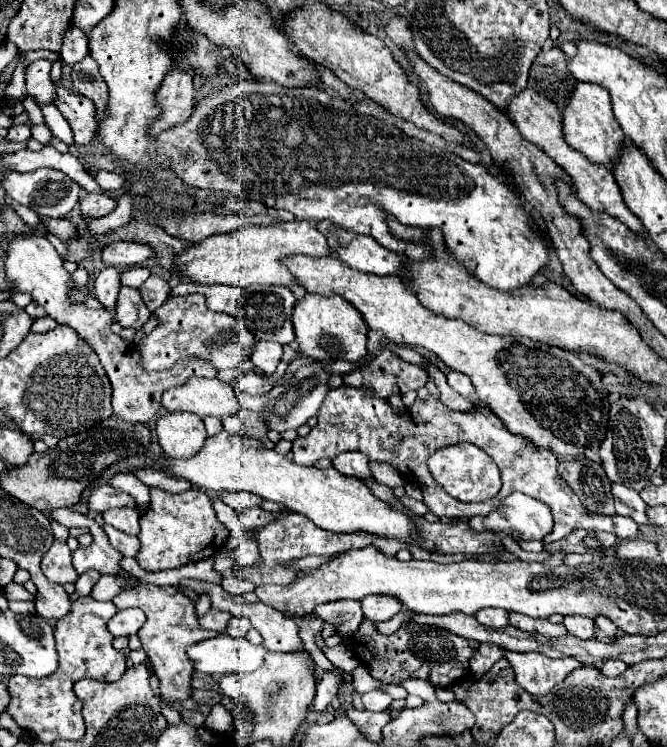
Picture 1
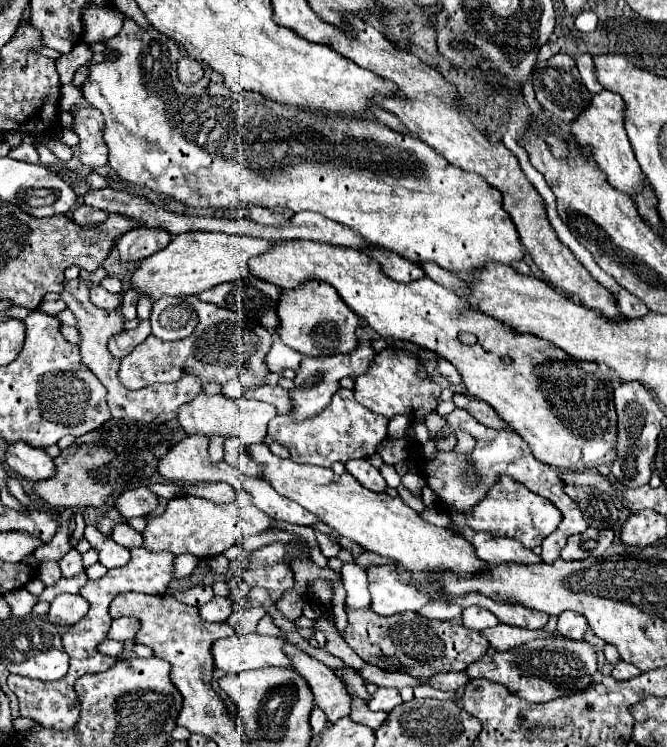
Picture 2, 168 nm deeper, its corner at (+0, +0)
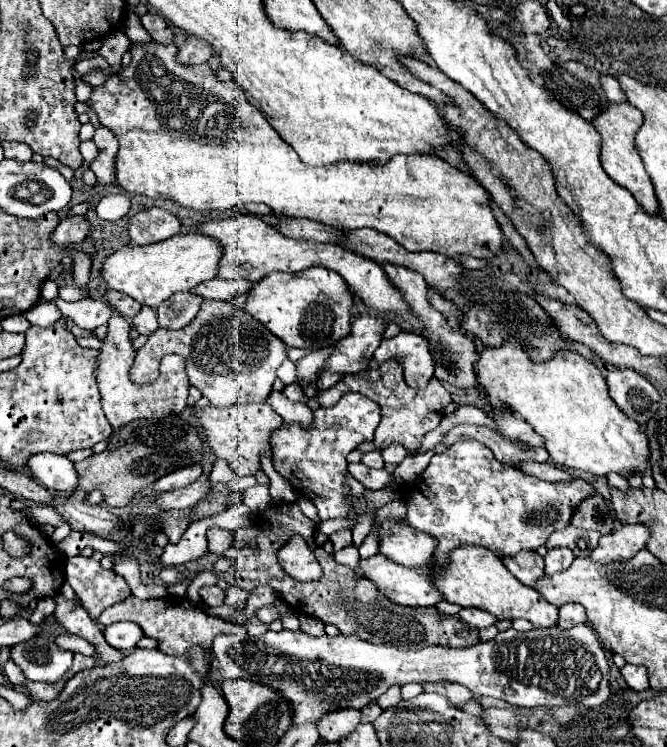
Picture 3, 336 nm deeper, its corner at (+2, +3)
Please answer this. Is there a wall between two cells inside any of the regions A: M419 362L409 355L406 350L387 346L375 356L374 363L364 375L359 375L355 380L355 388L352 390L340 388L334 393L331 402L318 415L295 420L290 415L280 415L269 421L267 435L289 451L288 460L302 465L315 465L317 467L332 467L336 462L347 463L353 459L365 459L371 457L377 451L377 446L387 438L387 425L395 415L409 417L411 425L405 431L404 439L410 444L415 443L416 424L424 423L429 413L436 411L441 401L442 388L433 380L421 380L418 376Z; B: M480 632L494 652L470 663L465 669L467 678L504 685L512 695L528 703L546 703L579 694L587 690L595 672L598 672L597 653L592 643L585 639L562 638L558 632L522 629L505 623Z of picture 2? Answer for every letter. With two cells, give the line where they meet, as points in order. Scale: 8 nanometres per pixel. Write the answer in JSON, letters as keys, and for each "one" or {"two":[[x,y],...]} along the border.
{"A":{"two":[[353,390],[354,398],[358,402],[389,419]]},"B":{"two":[[561,637],[537,637],[520,643],[517,646],[512,646],[507,650],[494,650]]}}

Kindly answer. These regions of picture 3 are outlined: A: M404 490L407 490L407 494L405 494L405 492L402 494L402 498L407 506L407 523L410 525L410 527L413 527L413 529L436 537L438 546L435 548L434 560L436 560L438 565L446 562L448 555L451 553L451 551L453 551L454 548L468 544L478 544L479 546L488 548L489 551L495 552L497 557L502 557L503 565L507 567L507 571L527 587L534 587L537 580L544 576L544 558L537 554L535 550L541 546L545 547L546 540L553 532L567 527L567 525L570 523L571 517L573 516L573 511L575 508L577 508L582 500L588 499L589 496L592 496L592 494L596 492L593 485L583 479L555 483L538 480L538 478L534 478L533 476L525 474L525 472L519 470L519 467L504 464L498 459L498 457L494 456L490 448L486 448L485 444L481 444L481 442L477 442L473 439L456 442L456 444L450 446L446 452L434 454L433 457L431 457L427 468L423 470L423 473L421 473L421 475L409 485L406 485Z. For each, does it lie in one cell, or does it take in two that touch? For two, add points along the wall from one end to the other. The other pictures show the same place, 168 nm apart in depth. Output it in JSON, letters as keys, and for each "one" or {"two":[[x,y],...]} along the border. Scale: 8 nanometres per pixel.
{"A":{"two":[[534,551],[522,550],[502,557]]}}

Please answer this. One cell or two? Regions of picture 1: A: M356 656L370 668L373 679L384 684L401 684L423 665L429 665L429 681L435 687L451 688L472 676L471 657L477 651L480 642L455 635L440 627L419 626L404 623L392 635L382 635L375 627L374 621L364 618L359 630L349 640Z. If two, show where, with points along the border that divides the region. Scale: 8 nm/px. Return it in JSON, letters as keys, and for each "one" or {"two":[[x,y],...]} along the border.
{"A":"one"}

